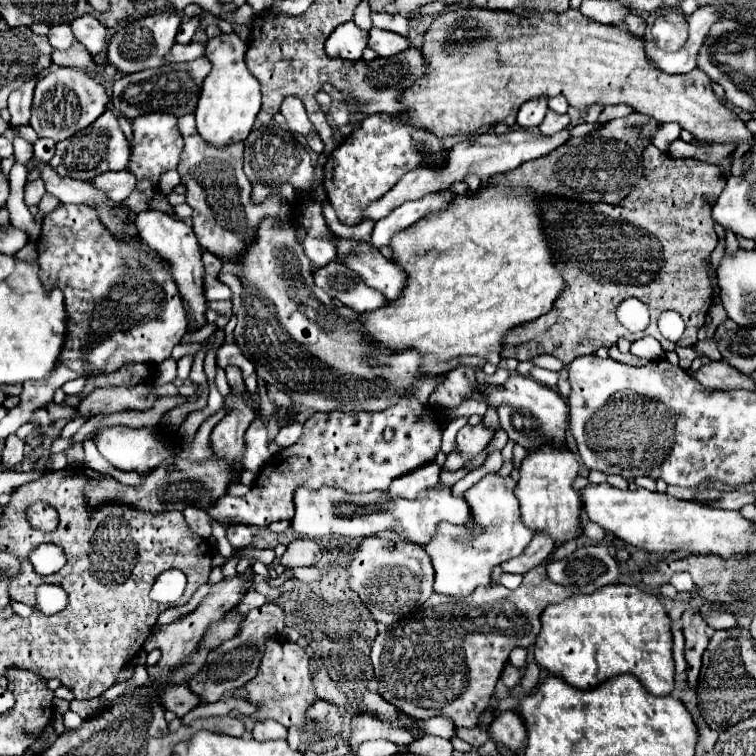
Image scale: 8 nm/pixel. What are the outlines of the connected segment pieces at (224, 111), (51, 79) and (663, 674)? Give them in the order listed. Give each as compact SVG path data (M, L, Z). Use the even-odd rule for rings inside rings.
M236 33L218 35L214 39L208 39L206 43L206 57L212 63L212 71L202 85L194 115L198 133L214 147L244 141L252 131L252 125L260 111L260 83L244 63L246 49L248 45Z
M58 67L42 75L36 85L30 127L38 133L38 137L64 141L74 133L86 129L88 125L92 125L106 111L108 103L110 103L110 95L96 77L90 77L82 69Z
M606 585L592 595L572 595L558 605L546 607L542 613L542 631L534 645L534 657L540 667L548 669L550 675L558 675L566 679L568 685L578 689L594 689L620 673L636 675L652 695L670 695L674 689L670 619L660 599L636 585Z

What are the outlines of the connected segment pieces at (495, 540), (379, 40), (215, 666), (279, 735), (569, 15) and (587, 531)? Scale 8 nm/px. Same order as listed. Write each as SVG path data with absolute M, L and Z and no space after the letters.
M488 473L476 485L472 485L464 497L472 509L474 521L484 527L480 537L470 537L466 527L458 525L438 525L436 537L426 545L426 553L432 559L436 571L434 591L452 597L470 595L476 587L486 587L492 579L492 567L518 557L532 539L532 531L522 523L518 499L514 497L514 479Z
M370 29L370 41L368 47L372 47L380 57L390 57L394 53L402 53L410 47L410 39L402 37L398 33L382 31L382 29Z
M266 603L258 609L252 609L246 615L246 619L240 627L240 633L234 639L222 643L212 653L208 653L206 665L194 679L188 681L188 687L194 689L194 693L198 693L204 701L216 703L226 691L234 691L234 689L246 685L248 681L252 681L258 675L258 667L262 661L262 653L266 649L266 641L274 639L274 635L282 633L282 629L284 629L284 613L278 605Z
M268 719L268 721L258 721L256 727L252 729L252 735L256 741L270 741L270 739L286 739L286 727Z
M452 3L448 5L450 11L438 15L432 25L428 27L428 31L424 33L424 43L422 43L422 55L426 57L426 65L428 65L428 71L426 71L426 77L422 77L422 81L416 81L410 89L406 89L402 93L402 103L406 105L406 113L398 115L398 119L402 123L408 123L408 125L418 125L430 133L434 133L436 137L440 137L442 141L448 141L450 143L450 137L456 137L456 135L474 135L484 123L486 125L492 125L494 121L502 121L504 125L512 127L516 123L516 113L518 113L518 107L528 101L528 99L534 99L534 97L542 97L542 95L548 95L548 97L554 97L554 95L564 95L568 99L568 103L572 107L586 107L586 105L592 105L596 101L602 101L604 105L618 105L618 103L626 103L626 105L632 105L638 113L644 113L648 117L654 117L658 123L668 123L668 121L676 121L680 123L682 129L690 131L698 141L708 141L708 143L742 143L742 141L750 141L752 139L752 133L746 131L746 123L740 121L740 117L734 113L734 111L728 111L726 105L714 95L712 91L712 85L710 85L710 79L706 77L706 73L702 73L700 69L694 69L692 73L686 73L686 75L668 75L660 69L656 69L648 57L646 57L646 51L644 51L644 39L638 39L634 35L630 35L626 29L618 29L614 25L600 25L596 21L590 21L586 19L582 13L578 13L578 9L568 9L564 13L532 13L528 17L522 17L522 15L514 15L510 11L490 11L486 7L474 7L472 3Z
M586 523L586 525L584 525L584 535L586 535L588 539L592 539L594 543L606 539L606 531L604 531L600 525L594 525L594 523Z

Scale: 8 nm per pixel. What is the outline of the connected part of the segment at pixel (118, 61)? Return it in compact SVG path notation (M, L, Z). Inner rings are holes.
M164 11L164 13L154 13L136 21L130 21L112 35L110 45L108 45L108 61L120 71L120 73L136 73L142 69L152 69L152 67L162 67L166 53L174 45L174 37L180 27L180 15Z

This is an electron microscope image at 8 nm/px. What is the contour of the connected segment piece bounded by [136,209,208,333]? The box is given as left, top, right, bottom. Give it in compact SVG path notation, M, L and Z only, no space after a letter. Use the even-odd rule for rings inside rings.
M148 209L144 213L140 213L136 217L136 225L138 225L138 233L140 233L140 239L156 249L162 257L166 257L166 261L170 261L170 271L172 271L172 277L180 289L180 297L182 301L186 301L186 305L190 305L188 309L188 333L194 333L198 331L202 325L206 325L206 309L208 309L208 301L206 297L202 297L202 277L204 277L204 265L202 265L202 249L198 245L198 239L194 237L194 231L192 227L184 225L182 221L166 215L166 213L160 213L160 211L154 211L154 209Z

